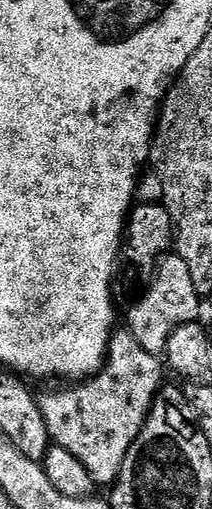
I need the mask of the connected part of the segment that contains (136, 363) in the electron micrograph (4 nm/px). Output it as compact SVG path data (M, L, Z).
M115 330L111 334L110 350L106 352L106 361L97 375L77 385L67 386L70 387L67 391L50 391L40 399L42 417L51 444L72 453L74 460L86 470L91 480L94 478L96 482L106 483L105 485L113 485L118 479L124 457L128 457L128 449L132 449L136 437L140 437L140 429L144 429L144 421L155 399L159 398L161 391L158 390L162 387L163 364L155 356L148 354L130 335L129 330L121 330Z

